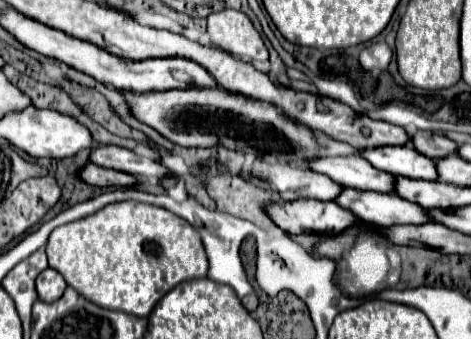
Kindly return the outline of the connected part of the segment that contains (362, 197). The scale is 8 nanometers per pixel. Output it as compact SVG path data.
M343 187L337 195L337 203L347 211L353 211L355 217L377 223L381 227L391 225L421 225L431 221L425 215L423 207L399 199L395 193L377 193L377 191L359 191L353 187Z

